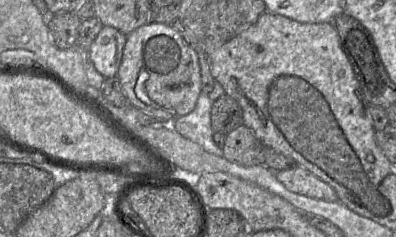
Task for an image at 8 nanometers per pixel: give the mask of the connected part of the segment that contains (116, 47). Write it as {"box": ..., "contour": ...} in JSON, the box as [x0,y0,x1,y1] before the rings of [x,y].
{"box":[89,26,127,78],"contour":[[[103,26],[89,49],[89,60],[105,78],[116,77],[127,36],[111,26]]]}

